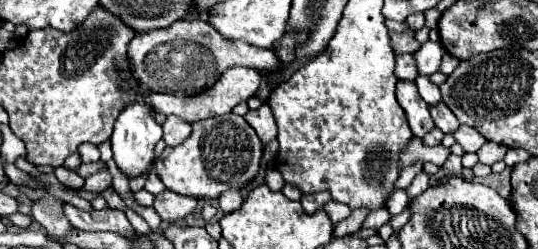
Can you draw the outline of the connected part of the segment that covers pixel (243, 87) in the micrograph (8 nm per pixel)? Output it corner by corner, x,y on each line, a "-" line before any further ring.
233,67
233,69
227,69
227,73
221,75
219,83
215,83
211,89
199,93
199,95
193,95
193,97
185,97
185,99
179,99
175,95
165,95
165,93
149,93
149,103
155,111
163,113
165,117
169,115
175,115
187,123
195,123
195,121
201,121
201,119
207,119
207,117
219,117
219,115
227,115
231,113
231,109
241,103
241,101
247,101
249,97
253,97
259,89
259,81
261,81
261,75
259,71
251,71
249,67

